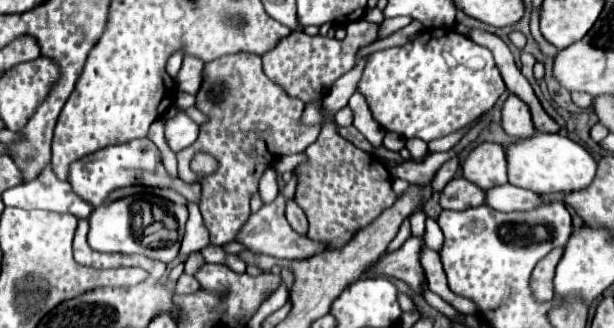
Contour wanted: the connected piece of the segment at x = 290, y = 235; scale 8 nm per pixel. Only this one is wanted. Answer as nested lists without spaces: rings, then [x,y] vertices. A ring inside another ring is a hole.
[[[292,173],[292,179],[286,183],[286,189],[278,193],[276,201],[274,203],[268,203],[264,205],[258,213],[252,213],[252,217],[248,219],[248,223],[242,227],[240,235],[238,235],[238,241],[244,243],[248,249],[252,251],[258,251],[258,253],[264,253],[264,255],[272,255],[272,257],[278,257],[278,259],[304,259],[304,257],[312,257],[316,253],[322,251],[322,245],[306,239],[306,237],[300,237],[286,221],[284,217],[284,205],[286,205],[286,197],[292,197],[294,191],[296,191],[296,173]]]

